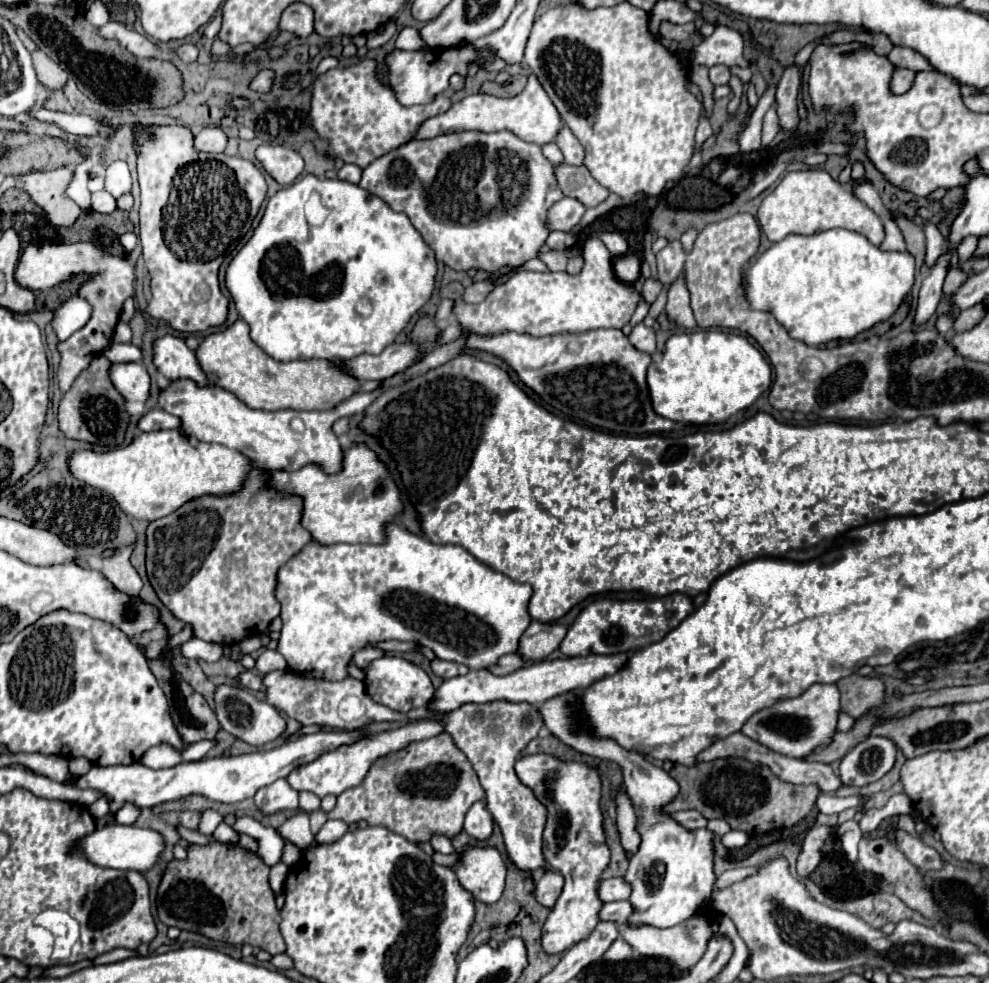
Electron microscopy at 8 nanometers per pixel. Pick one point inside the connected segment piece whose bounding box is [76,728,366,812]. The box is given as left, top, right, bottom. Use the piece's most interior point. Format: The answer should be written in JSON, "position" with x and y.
{"position":[228,779]}

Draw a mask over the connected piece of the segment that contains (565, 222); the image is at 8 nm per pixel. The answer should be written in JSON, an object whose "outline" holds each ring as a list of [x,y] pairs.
{"outline":[[[562,198],[548,210],[548,228],[570,232],[586,212],[584,204],[576,198]]]}

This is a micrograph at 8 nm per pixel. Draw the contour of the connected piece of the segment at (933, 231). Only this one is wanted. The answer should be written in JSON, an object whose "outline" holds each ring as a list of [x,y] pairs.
{"outline":[[[932,222],[925,224],[924,231],[926,236],[926,260],[924,262],[928,268],[932,268],[938,262],[938,258],[948,252],[948,242],[946,242],[946,236]]]}

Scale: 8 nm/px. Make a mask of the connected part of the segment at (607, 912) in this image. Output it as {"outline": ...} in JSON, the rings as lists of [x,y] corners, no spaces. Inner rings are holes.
{"outline":[[[626,900],[624,902],[610,902],[610,904],[602,904],[602,908],[598,912],[598,920],[620,924],[630,916],[630,912],[632,912],[632,906]]]}

